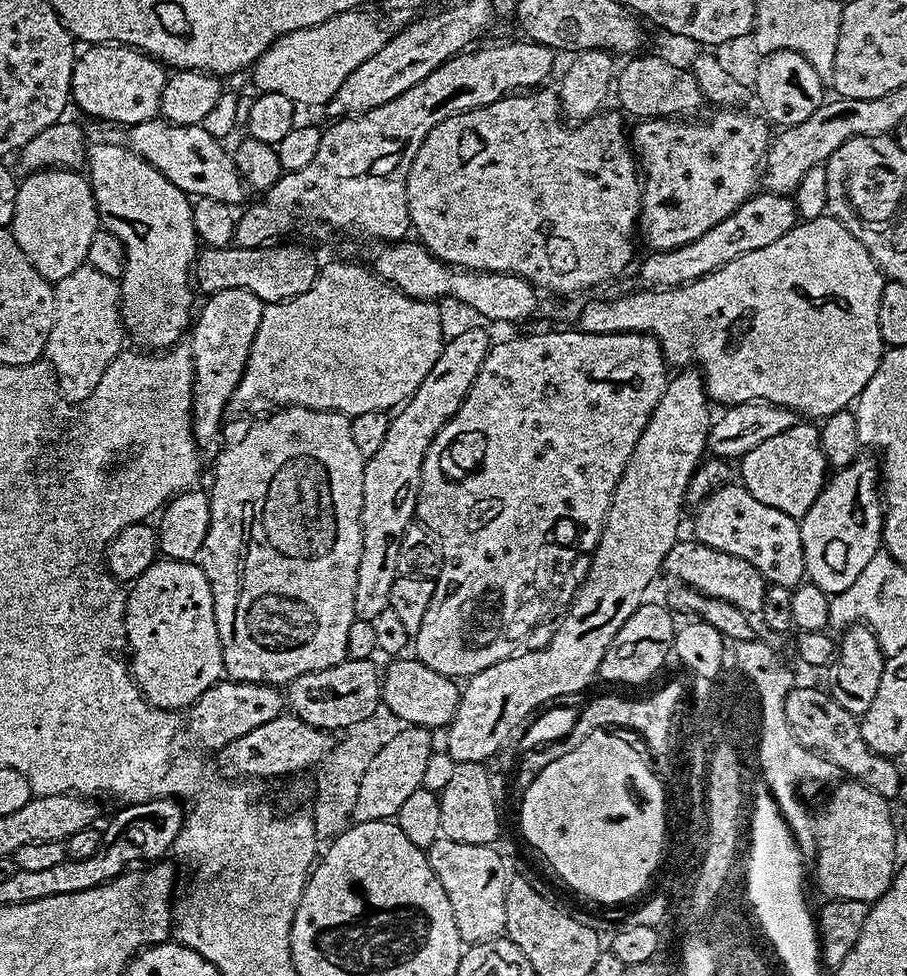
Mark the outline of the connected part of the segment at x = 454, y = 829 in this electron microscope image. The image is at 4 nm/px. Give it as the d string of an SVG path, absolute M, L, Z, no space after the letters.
M466 762L457 764L449 784L439 792L442 810L441 837L467 844L497 843L500 836L501 809L496 807L494 794L490 790L489 769L483 763Z

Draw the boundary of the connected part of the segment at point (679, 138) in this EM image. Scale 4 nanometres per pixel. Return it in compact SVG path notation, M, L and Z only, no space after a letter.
M716 110L709 120L696 121L696 118L644 118L639 121L640 124L636 129L630 132L630 147L634 153L635 159L638 161L639 171L642 173L642 191L640 194L640 219L638 221L639 231L644 232L644 240L652 250L670 250L682 246L686 242L694 242L694 238L698 238L702 234L706 234L706 230L710 230L710 226L714 226L718 222L722 222L722 218L726 218L734 210L738 210L738 206L743 200L747 200L753 195L754 187L752 183L757 183L758 169L761 167L764 159L764 153L768 150L770 143L770 133L768 134L769 125L765 123L759 115L751 116L750 113L744 112L748 110Z

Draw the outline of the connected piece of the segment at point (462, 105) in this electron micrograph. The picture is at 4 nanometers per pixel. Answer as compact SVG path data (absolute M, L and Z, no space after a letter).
M523 39L516 40L513 44L496 44L493 48L480 48L477 52L474 50L465 50L459 56L452 56L447 60L441 68L434 70L434 74L430 74L430 78L422 78L422 82L418 82L418 86L410 86L410 90L406 90L406 94L398 94L398 98L390 98L390 102L386 102L386 106L378 106L374 110L364 112L361 116L349 116L347 118L337 119L332 125L321 131L320 141L318 142L318 150L315 151L314 159L307 166L302 166L302 170L294 170L293 172L284 172L278 182L274 182L274 186L270 186L267 192L259 197L257 204L249 203L247 207L236 217L236 223L232 230L232 239L235 247L238 248L254 248L264 245L271 245L273 242L279 241L279 236L284 236L287 232L305 232L308 236L328 236L332 232L332 228L342 235L357 236L360 240L376 240L375 242L395 242L405 239L410 232L410 221L408 218L408 195L406 194L406 182L408 181L408 171L414 162L414 158L418 154L418 150L422 146L422 142L430 134L430 130L434 130L434 126L438 126L446 118L457 116L460 112L469 112L475 108L482 106L490 106L494 102L498 102L509 94L515 93L517 90L532 90L537 86L543 85L544 80L552 72L552 56L553 49L547 48L545 44L535 42L525 42Z

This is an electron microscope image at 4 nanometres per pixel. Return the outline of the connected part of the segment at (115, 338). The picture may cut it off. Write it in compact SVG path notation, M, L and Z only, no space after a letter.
M86 262L74 270L74 274L55 281L54 287L56 309L54 326L50 326L46 363L52 368L61 397L68 402L79 402L98 386L108 363L121 355L120 343L125 343L126 336L120 319L120 286Z

